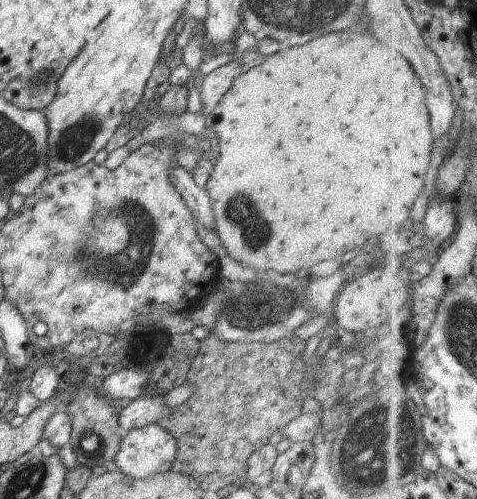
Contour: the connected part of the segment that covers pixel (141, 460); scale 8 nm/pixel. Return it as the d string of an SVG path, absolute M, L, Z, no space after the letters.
M152 423L123 434L112 466L129 478L146 479L151 475L171 470L176 462L177 453L178 442L174 435L169 434L169 431L164 429L162 423Z

